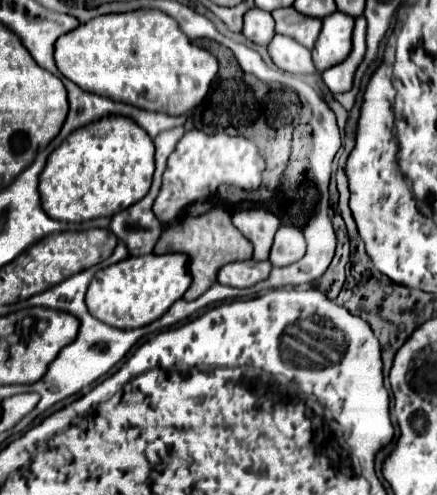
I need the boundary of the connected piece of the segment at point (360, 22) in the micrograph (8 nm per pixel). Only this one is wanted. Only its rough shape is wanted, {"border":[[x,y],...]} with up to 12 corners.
{"border":[[363,16],[355,18],[351,54],[321,72],[333,94],[347,92],[365,54]]}

